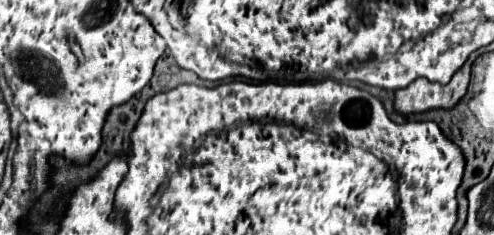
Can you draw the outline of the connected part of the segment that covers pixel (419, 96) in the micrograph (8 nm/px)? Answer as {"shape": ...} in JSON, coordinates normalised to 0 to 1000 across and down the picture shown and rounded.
{"shape":[[[968,221],[951,238],[943,289],[935,289],[935,306],[923,306],[911,357],[895,366],[862,332],[846,332],[826,374],[802,383],[802,443],[798,443],[802,468],[814,485],[838,485],[838,477],[862,477],[870,460],[915,460],[943,400],[951,340],[951,281],[964,255],[964,238]]]}

